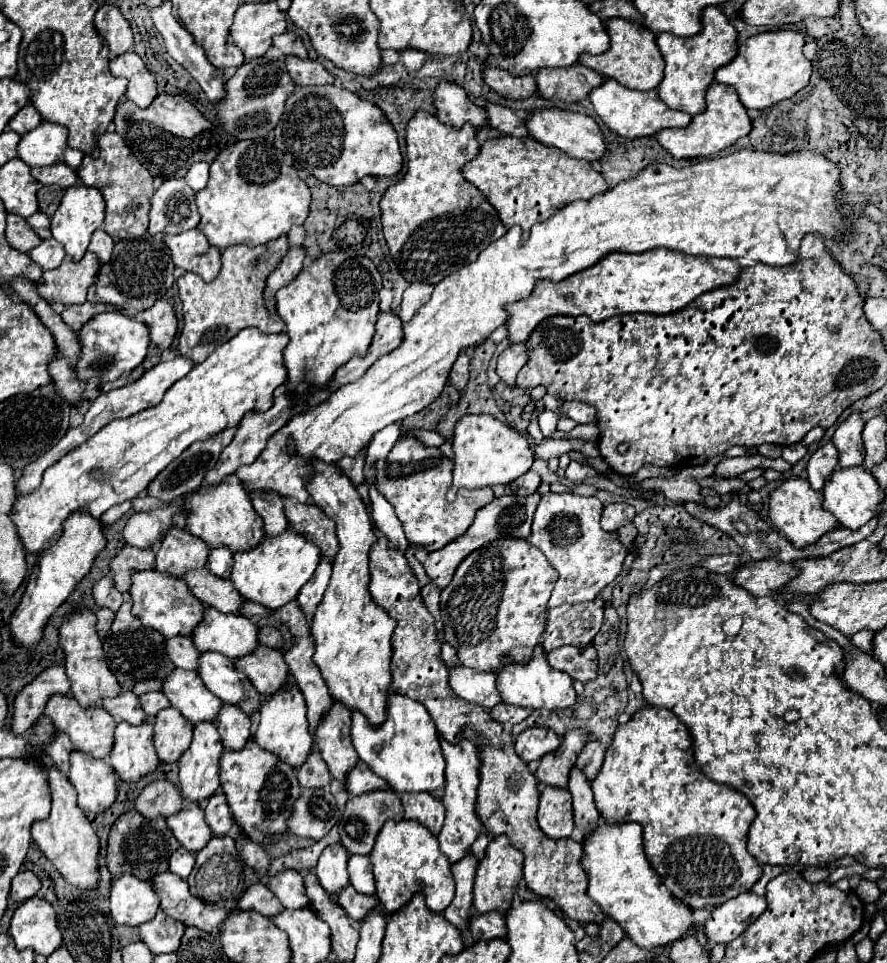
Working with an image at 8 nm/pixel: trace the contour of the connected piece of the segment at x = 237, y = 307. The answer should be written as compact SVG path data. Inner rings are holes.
M286 236L256 248L230 246L222 252L222 270L216 280L204 282L194 272L186 272L182 278L178 278L178 290L184 308L184 332L180 334L178 354L192 358L194 364L200 364L210 356L210 344L214 352L228 338L234 338L242 328L254 326L262 332L282 332L282 318L264 306L264 288L268 274L278 266L278 260L284 258L286 250ZM222 330L226 330L228 334Z

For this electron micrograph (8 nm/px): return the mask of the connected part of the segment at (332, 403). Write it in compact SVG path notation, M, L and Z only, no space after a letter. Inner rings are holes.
M738 150L734 154L728 154L728 156L722 156L722 158L712 158L712 160L702 160L698 164L692 164L692 166L686 166L686 168L672 168L668 164L650 164L646 166L638 176L630 178L630 180L624 180L620 182L618 186L614 186L612 190L604 192L604 194L598 194L594 200L576 200L568 206L564 206L562 210L558 210L552 218L548 218L546 222L540 222L540 224L534 224L532 226L532 232L530 232L530 238L522 244L522 230L518 226L510 228L500 240L492 242L480 256L476 262L472 262L470 266L464 266L462 270L450 274L450 278L444 278L436 288L434 288L434 294L432 298L412 316L412 320L408 324L404 324L404 338L402 338L402 344L392 350L388 356L382 356L378 358L378 362L374 366L370 366L370 370L358 378L356 382L352 384L346 384L346 386L340 386L336 392L330 394L330 398L326 402L322 402L320 406L316 408L310 408L302 414L296 414L290 424L286 424L282 430L278 430L270 440L268 440L268 446L262 450L262 454L254 460L254 464L250 466L240 466L236 470L236 476L238 480L242 482L242 486L246 488L246 492L254 492L254 490L262 490L262 492L276 492L280 496L290 496L290 498L296 498L298 502L306 504L308 502L308 490L306 490L306 480L312 478L310 474L310 466L312 466L312 460L318 458L318 460L324 460L326 464L336 464L340 458L344 456L350 456L354 458L360 450L364 450L370 440L374 438L376 432L380 432L384 426L388 424L394 424L398 420L404 420L406 416L412 416L420 410L424 410L426 406L430 406L438 396L440 392L444 390L446 382L448 382L448 376L450 376L450 370L452 370L452 364L456 362L458 354L462 350L468 350L468 348L476 348L480 344L484 344L488 340L488 336L502 324L508 322L510 314L506 312L506 304L512 304L512 302L518 302L518 300L524 300L532 294L534 286L538 280L552 280L552 282L560 282L576 272L582 272L590 266L594 266L598 260L602 260L604 256L612 254L612 252L628 252L628 254L640 254L640 252L646 252L646 250L652 250L652 248L668 248L668 250L678 250L678 252L684 252L684 254L704 254L704 256L726 256L726 258L744 258L744 256L750 256L750 260L754 262L762 262L762 264L770 264L770 266L788 266L788 264L794 264L798 262L798 248L800 248L800 242L806 234L818 234L822 238L830 238L830 240L846 240L846 244L854 242L854 234L848 230L848 224L844 222L844 216L840 212L840 204L842 204L842 188L840 188L840 168L838 164L834 164L832 160L828 160L826 156L822 156L820 152L810 152L810 150L800 150L800 152L790 152L790 154L776 154L776 152L764 152L764 150ZM288 440L294 442L294 448L296 452L290 454L288 452Z

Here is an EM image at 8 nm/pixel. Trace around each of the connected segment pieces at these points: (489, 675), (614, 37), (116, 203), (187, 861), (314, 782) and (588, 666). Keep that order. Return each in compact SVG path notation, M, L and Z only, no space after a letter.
M466 666L450 668L450 688L472 704L484 706L490 710L492 706L500 704L502 698L496 690L496 674L494 672L476 672Z
M612 18L610 22L606 22L606 28L610 34L610 44L612 44L610 50L600 56L582 54L580 64L596 70L604 78L618 80L626 88L654 90L662 82L662 76L664 76L664 60L656 46L656 34L638 22L626 22L622 18Z
M104 132L98 138L100 154L96 158L84 156L80 168L76 170L80 182L86 186L94 186L102 192L106 200L106 220L104 230L112 238L138 238L148 230L148 212L150 198L154 194L150 172L136 160L134 152L126 146L120 134Z
M176 850L170 856L170 872L174 872L180 878L188 878L188 874L194 868L194 856L188 850Z
M314 750L308 760L298 768L298 782L302 788L324 788L330 784L330 780L332 776L318 750Z
M564 646L558 650L552 650L548 654L548 662L552 668L556 670L564 670L566 674L570 674L574 680L580 682L590 682L596 678L596 670L598 670L598 654L594 650L594 646Z

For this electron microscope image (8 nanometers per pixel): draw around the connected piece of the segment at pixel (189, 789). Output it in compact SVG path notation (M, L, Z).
M196 724L194 740L190 748L178 760L180 766L180 790L190 802L202 802L210 798L220 786L220 756L224 752L214 724Z

